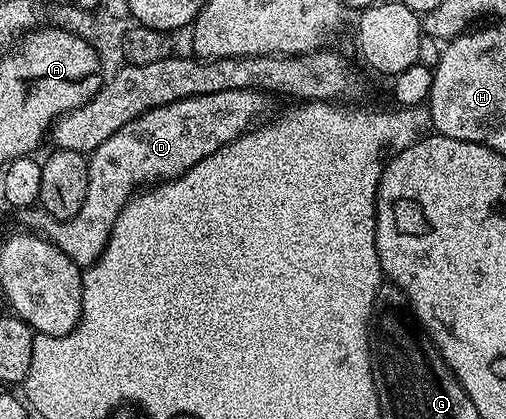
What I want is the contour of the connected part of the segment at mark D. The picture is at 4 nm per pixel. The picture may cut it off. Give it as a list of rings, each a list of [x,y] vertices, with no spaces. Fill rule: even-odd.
[[[233,89],[173,101],[141,113],[141,117],[129,121],[129,125],[121,125],[109,141],[90,152],[87,161],[89,189],[85,189],[85,205],[81,205],[77,217],[54,219],[42,210],[31,209],[26,212],[26,226],[56,243],[80,269],[90,267],[103,256],[121,209],[137,189],[181,177],[193,169],[197,161],[217,153],[217,149],[252,130],[270,109],[270,102],[272,100],[264,92]]]

